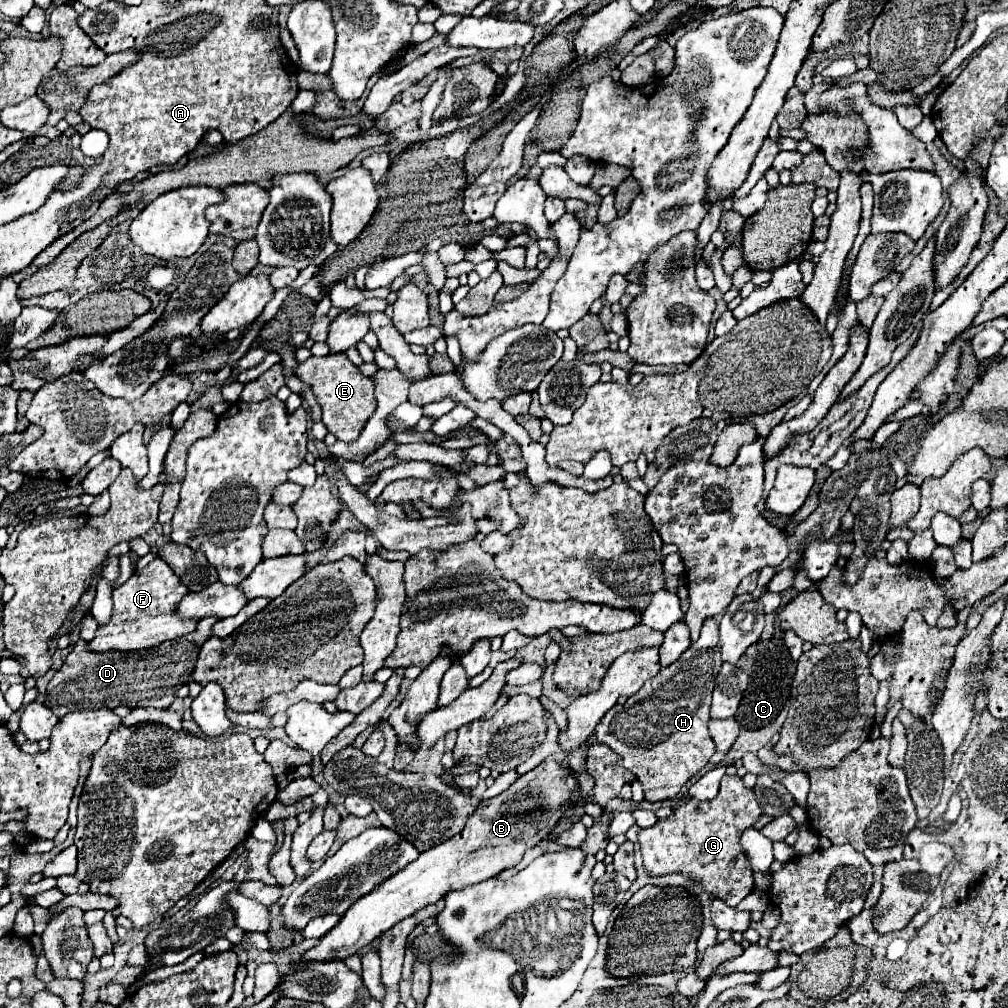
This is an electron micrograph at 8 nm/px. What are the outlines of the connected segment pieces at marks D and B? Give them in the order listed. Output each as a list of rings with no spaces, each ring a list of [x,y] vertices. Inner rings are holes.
[[[201,619],[193,633],[187,633],[179,639],[163,641],[159,647],[151,647],[149,651],[95,653],[87,651],[89,641],[79,639],[67,655],[63,667],[49,681],[45,705],[59,717],[79,709],[115,709],[117,705],[169,709],[177,697],[179,687],[189,681],[197,663],[199,647],[211,637],[211,627],[215,621],[217,619]]]
[[[547,757],[541,765],[521,775],[507,791],[489,801],[481,801],[455,839],[421,853],[415,863],[409,863],[403,871],[397,871],[369,895],[363,895],[359,903],[353,903],[353,907],[341,917],[339,925],[331,929],[317,947],[309,949],[303,959],[335,961],[355,955],[363,945],[391,929],[397,921],[413,915],[429,903],[437,903],[449,891],[471,887],[499,875],[507,867],[517,865],[527,849],[535,847],[553,831],[557,821],[565,815],[567,801],[575,789],[577,781],[567,775],[565,767],[555,763],[553,757]]]

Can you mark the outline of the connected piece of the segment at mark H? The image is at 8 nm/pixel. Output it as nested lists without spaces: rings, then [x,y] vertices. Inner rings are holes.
[[[707,619],[697,643],[693,643],[675,663],[661,667],[659,675],[651,677],[627,699],[627,703],[611,707],[595,727],[591,743],[605,743],[623,757],[623,765],[643,783],[647,801],[675,797],[687,779],[699,773],[715,753],[707,721],[719,669],[719,625],[715,619]]]

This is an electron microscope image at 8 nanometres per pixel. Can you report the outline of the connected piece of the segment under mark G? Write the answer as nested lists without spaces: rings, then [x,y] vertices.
[[[725,775],[721,781],[721,789],[719,789],[715,799],[711,799],[711,801],[689,799],[687,803],[679,805],[673,811],[673,815],[659,819],[657,825],[639,831],[639,845],[641,845],[645,869],[651,877],[665,877],[665,875],[675,875],[675,873],[689,875],[689,877],[693,877],[693,881],[697,885],[703,887],[705,893],[729,903],[731,907],[735,907],[753,891],[753,873],[747,865],[747,857],[743,855],[743,851],[739,847],[739,835],[747,827],[751,827],[759,815],[761,815],[761,807],[757,803],[753,791],[743,787],[741,777]]]

